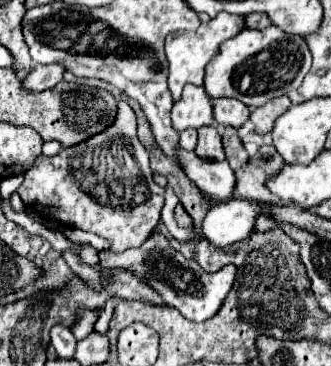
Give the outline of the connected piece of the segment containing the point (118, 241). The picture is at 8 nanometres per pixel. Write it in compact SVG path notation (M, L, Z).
M118 101L118 115L106 131L62 149L54 157L40 155L34 167L24 173L18 195L26 207L44 219L60 221L66 227L96 233L112 243L114 253L140 247L160 221L164 187L156 185L148 165L148 151L136 135L136 113L126 101Z

